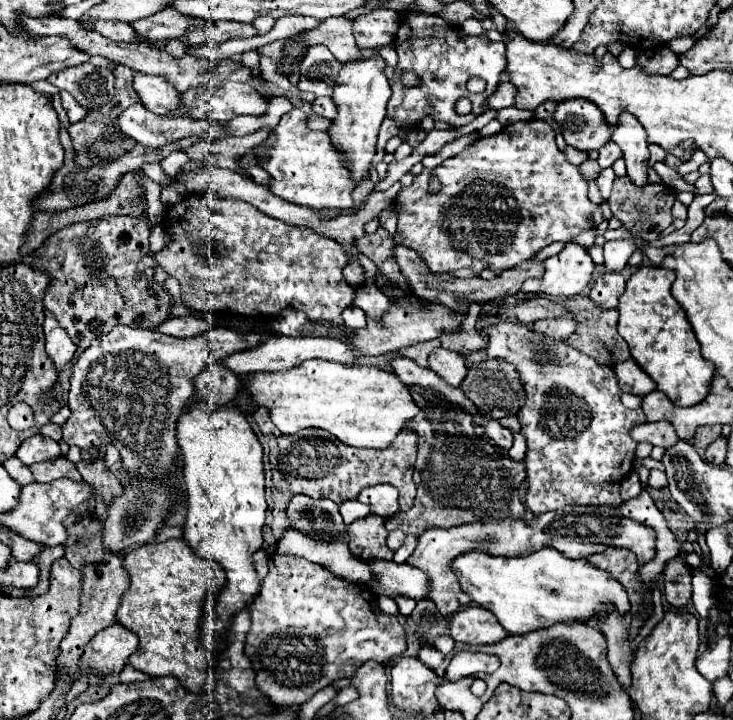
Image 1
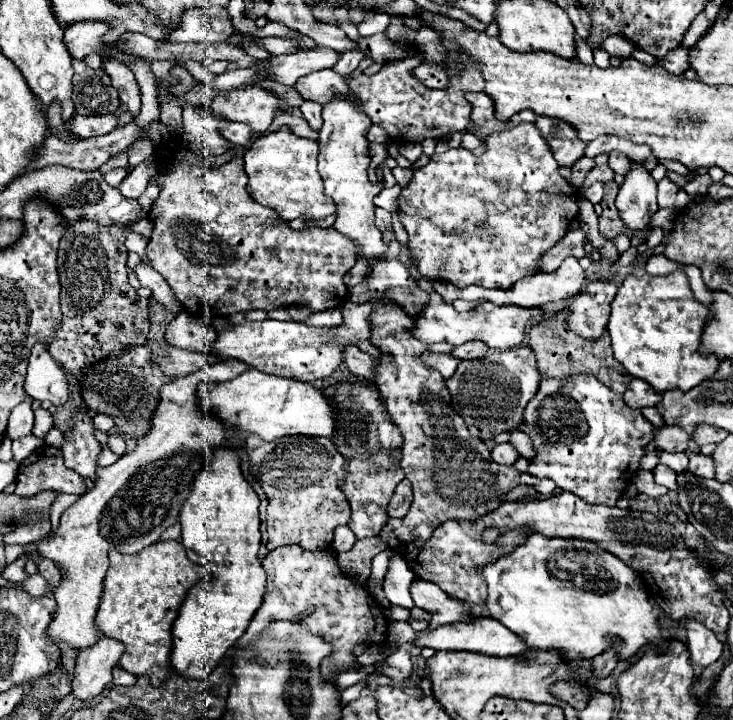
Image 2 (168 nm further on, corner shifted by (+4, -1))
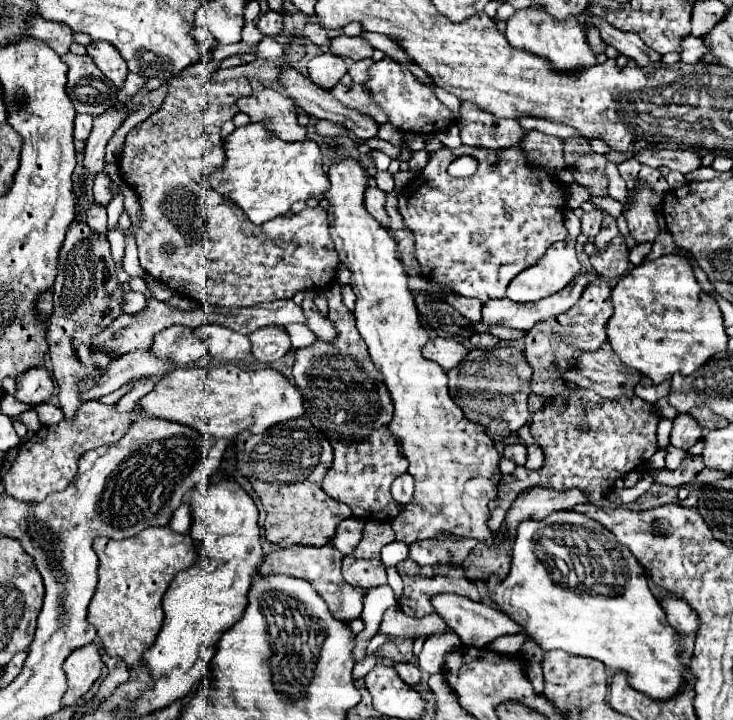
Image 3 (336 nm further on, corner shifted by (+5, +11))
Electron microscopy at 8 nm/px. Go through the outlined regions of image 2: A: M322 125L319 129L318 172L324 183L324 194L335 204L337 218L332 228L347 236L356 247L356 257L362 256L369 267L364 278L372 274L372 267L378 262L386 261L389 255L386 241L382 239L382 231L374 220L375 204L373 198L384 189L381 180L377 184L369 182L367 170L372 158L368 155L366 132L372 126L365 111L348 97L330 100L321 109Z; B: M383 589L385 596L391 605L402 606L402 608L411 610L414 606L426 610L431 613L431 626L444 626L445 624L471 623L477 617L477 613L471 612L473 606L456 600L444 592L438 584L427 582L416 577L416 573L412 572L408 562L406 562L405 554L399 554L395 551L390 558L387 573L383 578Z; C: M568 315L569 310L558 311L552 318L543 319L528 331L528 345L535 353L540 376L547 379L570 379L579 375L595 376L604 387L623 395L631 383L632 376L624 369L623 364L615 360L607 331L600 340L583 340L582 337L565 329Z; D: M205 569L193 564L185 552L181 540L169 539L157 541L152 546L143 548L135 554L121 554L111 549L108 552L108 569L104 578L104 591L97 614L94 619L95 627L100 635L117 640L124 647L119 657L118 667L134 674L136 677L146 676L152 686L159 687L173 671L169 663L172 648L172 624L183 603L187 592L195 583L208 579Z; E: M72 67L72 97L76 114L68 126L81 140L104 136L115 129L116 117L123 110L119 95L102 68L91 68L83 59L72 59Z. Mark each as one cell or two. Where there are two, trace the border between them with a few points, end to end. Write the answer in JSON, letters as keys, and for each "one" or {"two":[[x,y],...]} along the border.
{"A":"one","B":{"two":[[417,578],[409,586],[410,598],[415,605]]},"C":"one","D":"one","E":{"two":[[76,114],[114,114],[116,116]]}}

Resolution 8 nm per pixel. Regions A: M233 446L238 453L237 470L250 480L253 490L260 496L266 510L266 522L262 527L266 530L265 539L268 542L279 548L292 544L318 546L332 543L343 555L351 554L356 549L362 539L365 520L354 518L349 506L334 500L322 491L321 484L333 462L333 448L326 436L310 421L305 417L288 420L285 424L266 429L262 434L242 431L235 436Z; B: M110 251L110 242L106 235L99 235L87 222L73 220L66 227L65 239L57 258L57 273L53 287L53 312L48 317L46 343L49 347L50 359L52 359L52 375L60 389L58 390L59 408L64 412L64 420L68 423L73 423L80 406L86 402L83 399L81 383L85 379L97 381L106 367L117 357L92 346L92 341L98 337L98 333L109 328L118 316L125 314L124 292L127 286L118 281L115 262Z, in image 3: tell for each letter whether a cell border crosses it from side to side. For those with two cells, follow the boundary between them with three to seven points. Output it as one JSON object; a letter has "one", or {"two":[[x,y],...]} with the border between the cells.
{"A":{"two":[[352,517],[346,517],[335,528],[330,539],[331,542]]},"B":"one"}

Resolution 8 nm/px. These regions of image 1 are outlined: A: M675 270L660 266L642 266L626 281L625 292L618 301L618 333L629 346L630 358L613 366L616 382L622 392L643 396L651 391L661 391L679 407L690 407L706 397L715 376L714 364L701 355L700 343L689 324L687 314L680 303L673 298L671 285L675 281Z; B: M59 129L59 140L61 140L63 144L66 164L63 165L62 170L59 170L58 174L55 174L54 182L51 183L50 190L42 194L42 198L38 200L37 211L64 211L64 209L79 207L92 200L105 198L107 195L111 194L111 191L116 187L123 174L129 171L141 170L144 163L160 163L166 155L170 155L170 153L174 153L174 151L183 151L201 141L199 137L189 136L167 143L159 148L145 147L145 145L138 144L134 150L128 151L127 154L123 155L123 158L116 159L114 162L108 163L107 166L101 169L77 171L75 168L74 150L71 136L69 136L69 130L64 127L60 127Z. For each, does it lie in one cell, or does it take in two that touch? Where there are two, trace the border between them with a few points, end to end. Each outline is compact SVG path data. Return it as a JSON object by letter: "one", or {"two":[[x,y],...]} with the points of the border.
{"A":{"two":[[630,358],[653,381],[656,389]]},"B":"one"}

